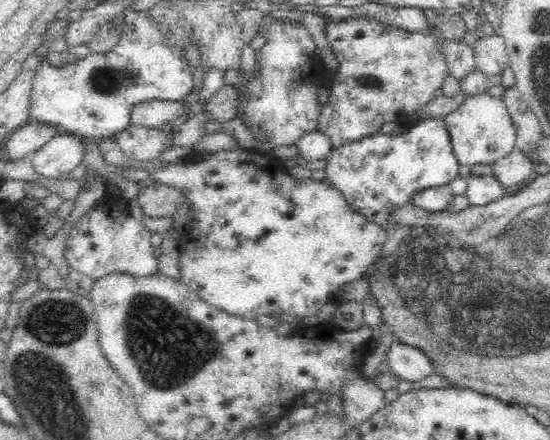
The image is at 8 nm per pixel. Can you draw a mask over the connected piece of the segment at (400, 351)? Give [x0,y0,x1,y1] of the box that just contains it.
[388,340,436,383]

